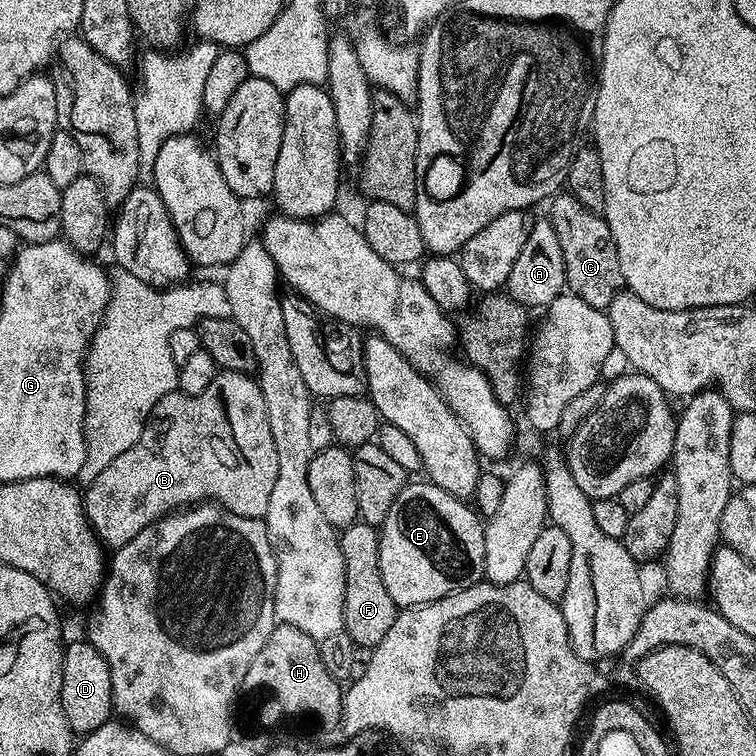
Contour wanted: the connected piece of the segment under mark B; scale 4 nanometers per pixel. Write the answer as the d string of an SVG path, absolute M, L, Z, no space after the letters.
M223 370L217 371L214 382L210 382L202 394L188 396L177 390L162 397L154 410L150 410L138 442L134 442L126 454L118 454L118 458L114 458L114 462L110 462L110 466L106 466L106 470L102 470L96 481L87 485L83 493L84 514L101 545L108 550L120 548L146 526L162 519L169 512L201 502L215 502L246 518L263 518L270 502L270 490L274 490L274 482L267 475L248 476L246 456L240 452L244 448L240 443L241 438L252 440L256 436L257 409L262 405L259 383L249 373Z

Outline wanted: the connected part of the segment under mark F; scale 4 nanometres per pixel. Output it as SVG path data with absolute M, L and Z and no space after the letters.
M357 522L343 529L338 539L344 559L344 631L357 649L371 650L386 638L398 611L394 598L390 598L390 590L386 590L382 582L380 537L373 525Z

